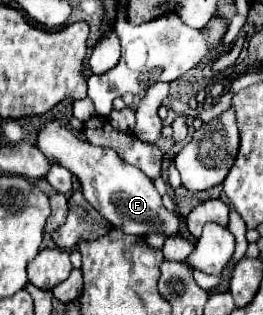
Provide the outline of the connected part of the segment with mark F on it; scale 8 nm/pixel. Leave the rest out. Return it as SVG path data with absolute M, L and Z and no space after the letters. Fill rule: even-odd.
M57 120L41 128L37 146L53 164L65 166L79 178L87 202L95 206L95 210L99 210L115 228L121 228L125 234L133 236L149 236L155 232L171 238L179 234L181 220L177 214L169 212L163 206L153 182L135 166L127 166L113 150L79 140L69 128L61 126Z

